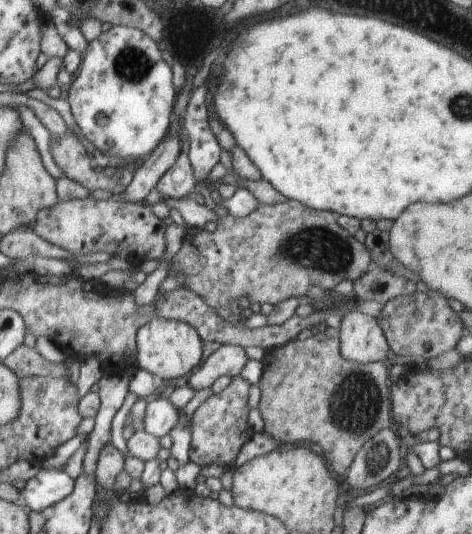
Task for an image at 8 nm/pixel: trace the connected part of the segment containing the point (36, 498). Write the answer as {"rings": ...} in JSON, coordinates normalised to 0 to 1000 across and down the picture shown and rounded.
{"rings":[[[112,876],[85,878],[78,890],[38,918],[38,942],[57,944],[70,957],[89,959],[104,946],[125,942],[157,914],[157,897],[133,880]]]}

